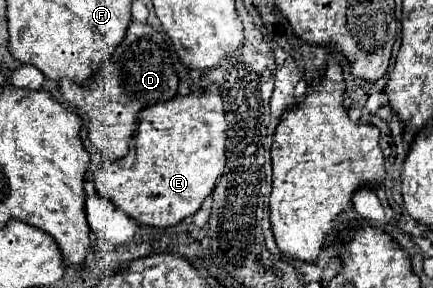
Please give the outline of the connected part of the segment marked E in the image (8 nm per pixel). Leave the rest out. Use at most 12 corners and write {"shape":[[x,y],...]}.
{"shape":[[217,85],[145,107],[95,185],[141,225],[199,211],[225,169]]}

